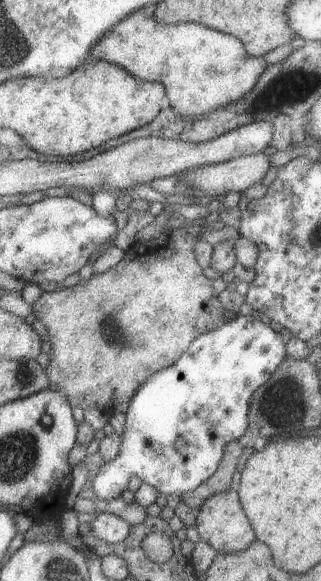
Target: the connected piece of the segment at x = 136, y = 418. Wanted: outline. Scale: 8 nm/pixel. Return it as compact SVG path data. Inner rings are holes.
M253 315L238 316L236 320L229 322L227 325L199 336L199 339L196 339L194 343L191 344L191 347L182 359L170 368L164 369L163 371L157 372L154 376L151 376L151 379L147 380L146 384L143 384L143 387L135 394L134 399L131 400L129 411L126 413L125 428L121 434L122 442L119 456L115 456L115 458L109 460L109 462L105 461L103 466L100 467L96 477L91 483L95 496L103 500L115 500L115 498L119 498L119 496L123 494L123 490L129 488L129 482L131 482L131 478L133 477L139 478L142 484L153 486L159 493L165 494L166 497L169 495L179 495L181 497L197 490L203 482L209 480L215 472L219 471L219 466L221 466L223 462L227 444L239 441L241 436L247 432L247 428L250 428L251 400L254 398L255 392L258 391L263 384L271 380L277 368L279 368L283 360L286 360L287 357L287 346L285 345L283 336L281 336L281 332L277 332L277 330L273 330L271 326L268 326L267 320L263 317L253 317Z

